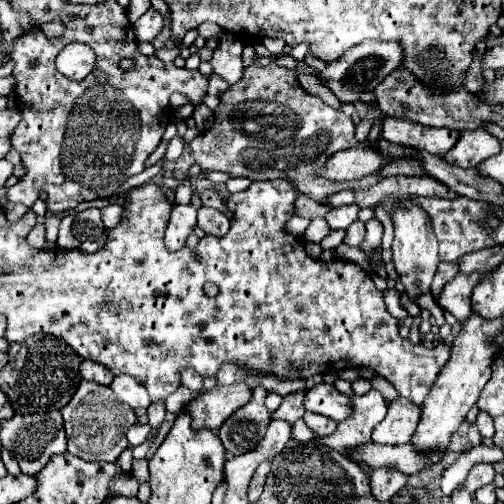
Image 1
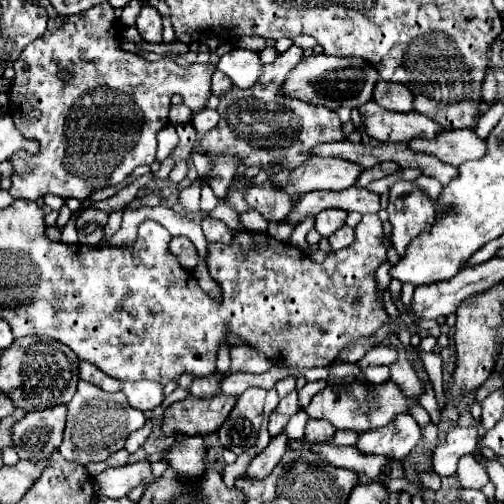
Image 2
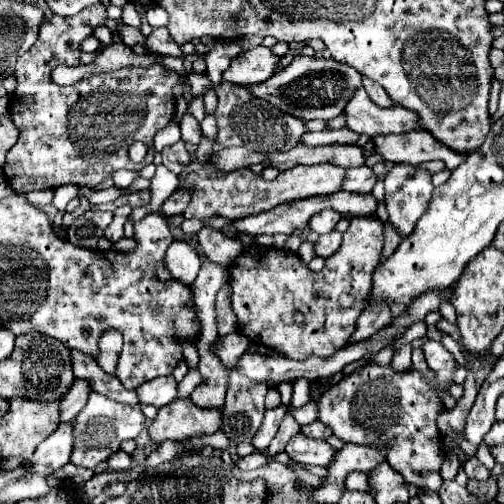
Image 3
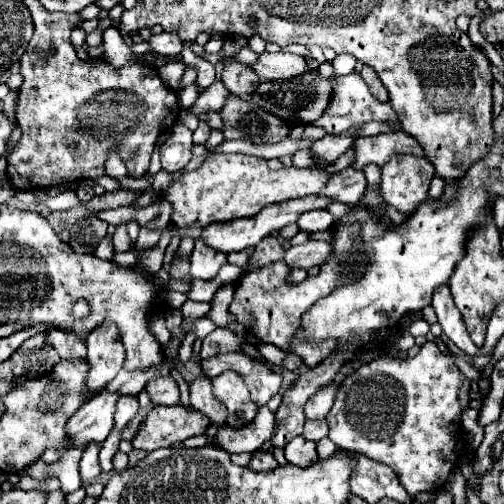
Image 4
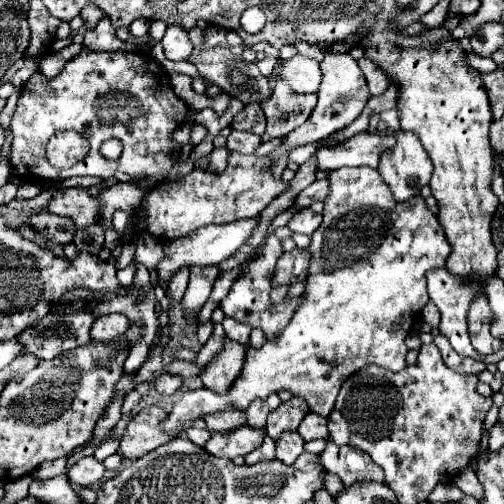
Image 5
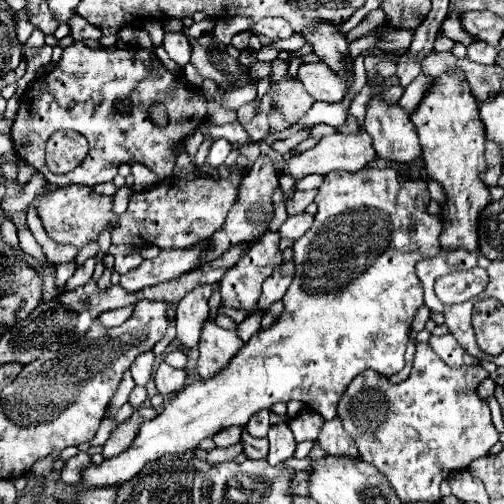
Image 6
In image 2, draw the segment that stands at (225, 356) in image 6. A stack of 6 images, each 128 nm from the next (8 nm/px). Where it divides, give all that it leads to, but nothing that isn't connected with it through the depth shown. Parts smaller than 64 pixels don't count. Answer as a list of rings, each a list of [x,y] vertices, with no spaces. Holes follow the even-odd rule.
[[[248,388],[238,396],[236,406],[218,430],[220,444],[224,448],[234,454],[242,454],[246,448],[254,446],[264,420],[264,396],[264,388]]]

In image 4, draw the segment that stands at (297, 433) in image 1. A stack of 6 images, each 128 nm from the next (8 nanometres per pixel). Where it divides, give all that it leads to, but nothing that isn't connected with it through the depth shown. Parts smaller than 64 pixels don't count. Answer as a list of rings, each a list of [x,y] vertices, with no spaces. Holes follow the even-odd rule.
[[[334,384],[322,386],[306,402],[306,418],[310,418],[310,420],[322,420],[322,418],[326,418],[326,414],[330,412],[330,408],[334,404],[334,396],[336,396],[336,386]]]

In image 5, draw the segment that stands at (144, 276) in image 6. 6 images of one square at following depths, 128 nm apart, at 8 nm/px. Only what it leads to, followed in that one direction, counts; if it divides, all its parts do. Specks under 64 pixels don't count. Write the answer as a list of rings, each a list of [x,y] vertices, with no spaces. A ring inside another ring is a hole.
[[[252,218],[252,220],[236,220],[232,224],[224,224],[224,226],[216,226],[216,224],[210,224],[208,228],[198,228],[196,232],[184,236],[184,238],[178,238],[178,240],[172,240],[172,242],[166,242],[164,244],[164,258],[160,260],[160,264],[156,266],[156,274],[158,274],[158,280],[162,284],[168,284],[170,278],[182,270],[182,268],[204,268],[204,266],[216,266],[218,262],[230,258],[252,234],[252,230],[256,228],[258,224],[258,218]]]

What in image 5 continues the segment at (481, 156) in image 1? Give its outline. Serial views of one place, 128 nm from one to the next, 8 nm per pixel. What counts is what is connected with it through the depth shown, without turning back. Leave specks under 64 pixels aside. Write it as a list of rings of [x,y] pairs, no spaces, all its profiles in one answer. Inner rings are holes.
[[[358,132],[348,140],[332,146],[322,146],[316,152],[318,170],[334,170],[342,166],[370,166],[376,168],[380,154],[394,146],[394,136],[376,136],[370,132]]]

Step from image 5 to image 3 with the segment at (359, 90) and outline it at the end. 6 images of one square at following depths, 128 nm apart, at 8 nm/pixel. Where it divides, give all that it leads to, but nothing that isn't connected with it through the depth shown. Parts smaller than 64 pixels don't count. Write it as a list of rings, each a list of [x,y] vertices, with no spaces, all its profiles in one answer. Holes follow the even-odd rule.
[[[364,88],[348,100],[348,108],[344,108],[346,126],[358,134],[378,136],[378,134],[404,134],[412,132],[418,126],[418,116],[402,106],[380,108],[376,106]]]

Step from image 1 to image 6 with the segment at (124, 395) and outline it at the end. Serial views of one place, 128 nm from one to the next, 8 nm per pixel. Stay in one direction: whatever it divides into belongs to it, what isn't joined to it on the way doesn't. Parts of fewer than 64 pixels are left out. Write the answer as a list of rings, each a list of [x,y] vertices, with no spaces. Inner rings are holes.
[[[162,362],[162,364],[156,368],[154,382],[156,382],[156,388],[158,388],[158,392],[160,392],[162,396],[174,394],[174,392],[178,392],[178,390],[184,388],[186,370],[176,370],[176,368],[168,366],[166,362]]]

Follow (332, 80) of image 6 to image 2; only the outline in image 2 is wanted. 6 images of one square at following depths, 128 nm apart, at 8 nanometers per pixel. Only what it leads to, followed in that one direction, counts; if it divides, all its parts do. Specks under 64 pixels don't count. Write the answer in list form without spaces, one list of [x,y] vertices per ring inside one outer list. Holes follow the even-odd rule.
[[[230,50],[228,54],[224,54],[218,62],[218,70],[224,72],[234,86],[238,88],[250,88],[258,78],[260,78],[260,72],[262,72],[262,62],[260,62],[260,56],[258,52],[252,52],[252,50]]]

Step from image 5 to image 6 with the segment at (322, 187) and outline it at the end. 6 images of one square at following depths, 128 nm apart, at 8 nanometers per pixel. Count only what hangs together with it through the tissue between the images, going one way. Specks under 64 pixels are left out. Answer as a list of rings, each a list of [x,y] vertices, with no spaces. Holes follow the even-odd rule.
[[[306,190],[306,192],[294,192],[294,196],[288,200],[286,204],[286,212],[288,216],[294,216],[294,214],[300,214],[304,212],[304,208],[314,200],[316,196],[316,190]]]

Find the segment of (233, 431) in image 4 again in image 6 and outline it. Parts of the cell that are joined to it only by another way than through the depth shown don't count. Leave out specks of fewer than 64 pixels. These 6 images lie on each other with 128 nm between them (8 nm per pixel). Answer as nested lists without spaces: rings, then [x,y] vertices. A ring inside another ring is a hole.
[[[234,444],[234,446],[228,446],[228,448],[214,448],[214,450],[196,450],[196,458],[200,460],[206,460],[210,464],[218,464],[218,462],[228,462],[228,460],[234,460],[238,454],[242,452],[242,444]]]

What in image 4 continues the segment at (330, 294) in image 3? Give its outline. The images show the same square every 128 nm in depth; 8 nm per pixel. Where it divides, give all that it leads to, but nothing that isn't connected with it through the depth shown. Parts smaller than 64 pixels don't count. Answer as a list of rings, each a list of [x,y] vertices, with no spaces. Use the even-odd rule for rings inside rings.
[[[330,254],[326,264],[322,264],[320,274],[314,278],[306,278],[298,286],[286,284],[290,268],[284,264],[284,260],[272,262],[262,268],[254,268],[252,272],[238,278],[230,310],[236,316],[236,320],[246,328],[248,334],[252,334],[268,344],[274,344],[280,350],[290,350],[294,344],[294,340],[292,340],[294,332],[300,326],[300,314],[306,312],[316,300],[320,300],[322,296],[328,296],[336,288],[338,274],[344,270],[344,266],[340,266],[340,264],[344,264],[344,262],[340,258],[336,258],[334,254]],[[332,340],[330,342],[322,342],[320,346],[306,346],[306,344],[296,346],[296,354],[310,368],[312,366],[318,366],[322,360],[326,360],[332,354],[332,350],[334,350],[334,342]]]

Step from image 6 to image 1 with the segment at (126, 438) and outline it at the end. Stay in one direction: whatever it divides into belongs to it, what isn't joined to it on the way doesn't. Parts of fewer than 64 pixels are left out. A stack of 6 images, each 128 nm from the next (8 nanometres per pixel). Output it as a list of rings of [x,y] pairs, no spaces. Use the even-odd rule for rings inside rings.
[[[246,384],[232,386],[216,386],[212,390],[204,390],[198,398],[184,406],[184,412],[192,418],[194,430],[218,430],[222,422],[242,408],[252,396],[252,390]]]

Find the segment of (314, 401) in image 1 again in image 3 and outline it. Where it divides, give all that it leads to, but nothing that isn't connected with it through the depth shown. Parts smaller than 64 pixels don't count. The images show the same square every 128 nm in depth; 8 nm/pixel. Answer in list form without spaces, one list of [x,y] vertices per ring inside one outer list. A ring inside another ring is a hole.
[[[366,364],[326,390],[318,400],[318,408],[318,420],[330,426],[334,436],[346,444],[362,444],[376,450],[386,450],[386,462],[400,472],[408,484],[428,490],[440,488],[440,464],[444,462],[444,448],[436,418],[446,408],[438,396],[438,390],[430,386],[424,374],[414,366],[398,372],[392,366]]]

